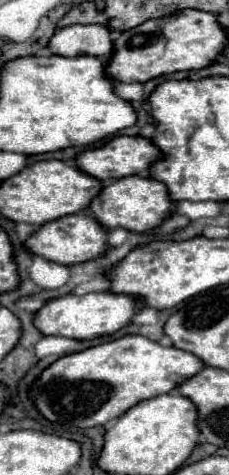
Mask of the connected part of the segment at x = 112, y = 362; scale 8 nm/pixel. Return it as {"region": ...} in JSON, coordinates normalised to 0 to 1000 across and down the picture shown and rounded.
{"region":[[[541,705],[227,764],[166,798],[140,840],[157,840],[166,865],[210,886],[271,891],[279,899],[376,903],[515,882],[611,844],[760,823],[891,773],[891,760],[821,739],[716,731],[620,705]]]}

